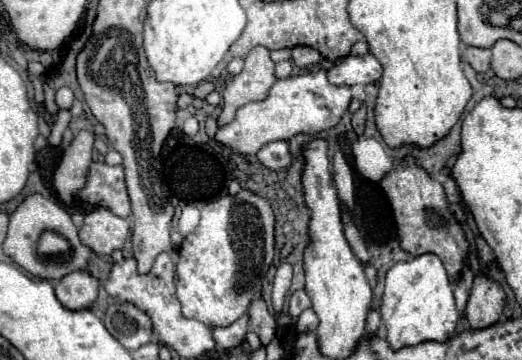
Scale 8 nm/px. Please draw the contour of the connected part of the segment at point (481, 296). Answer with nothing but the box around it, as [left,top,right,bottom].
[464,275,506,329]

